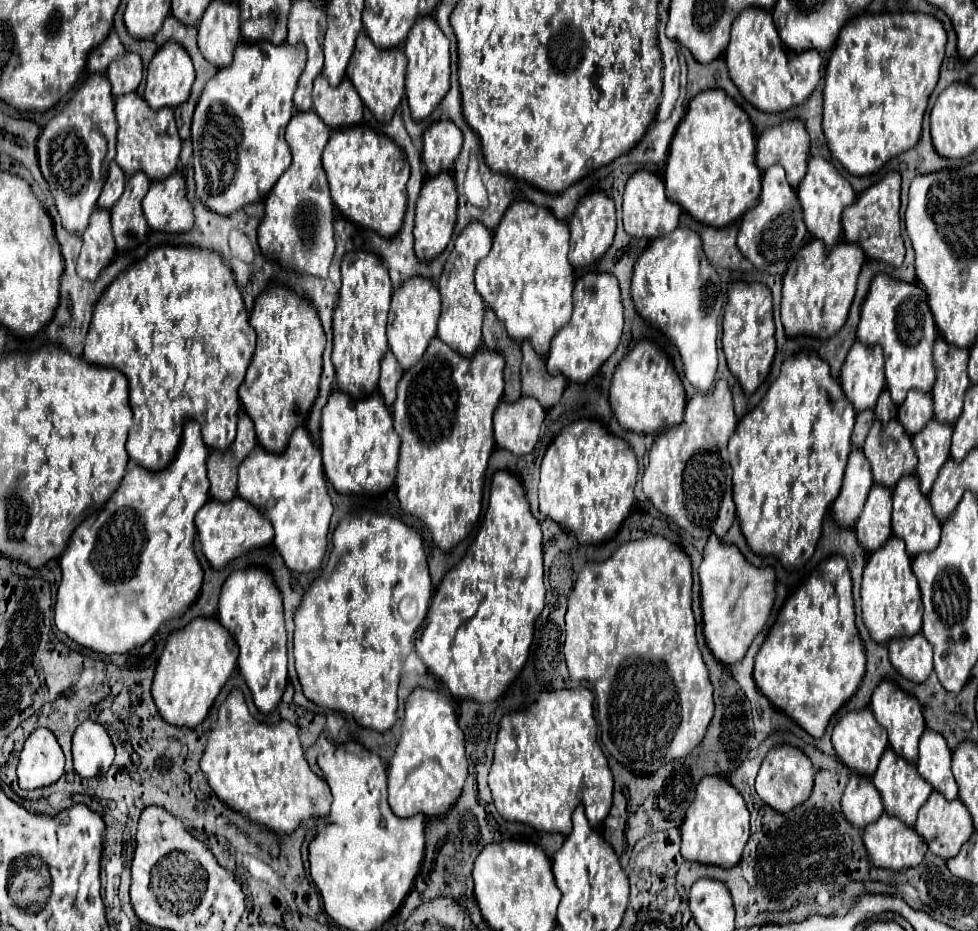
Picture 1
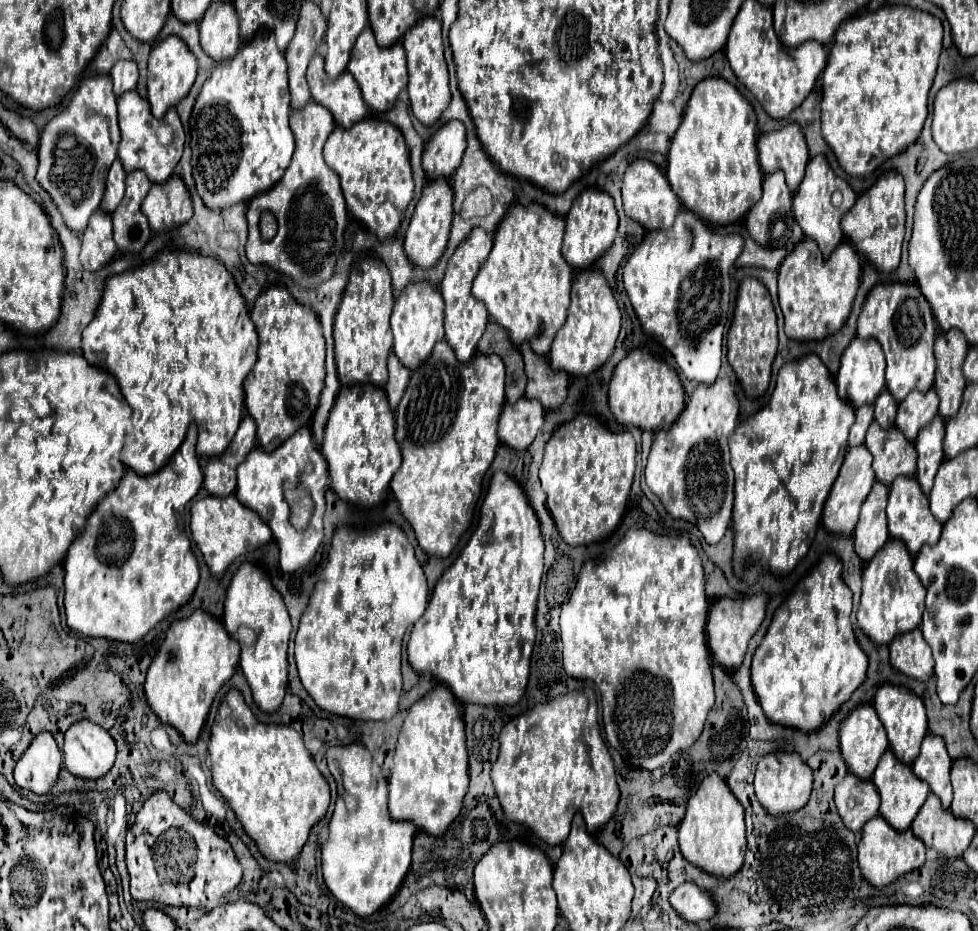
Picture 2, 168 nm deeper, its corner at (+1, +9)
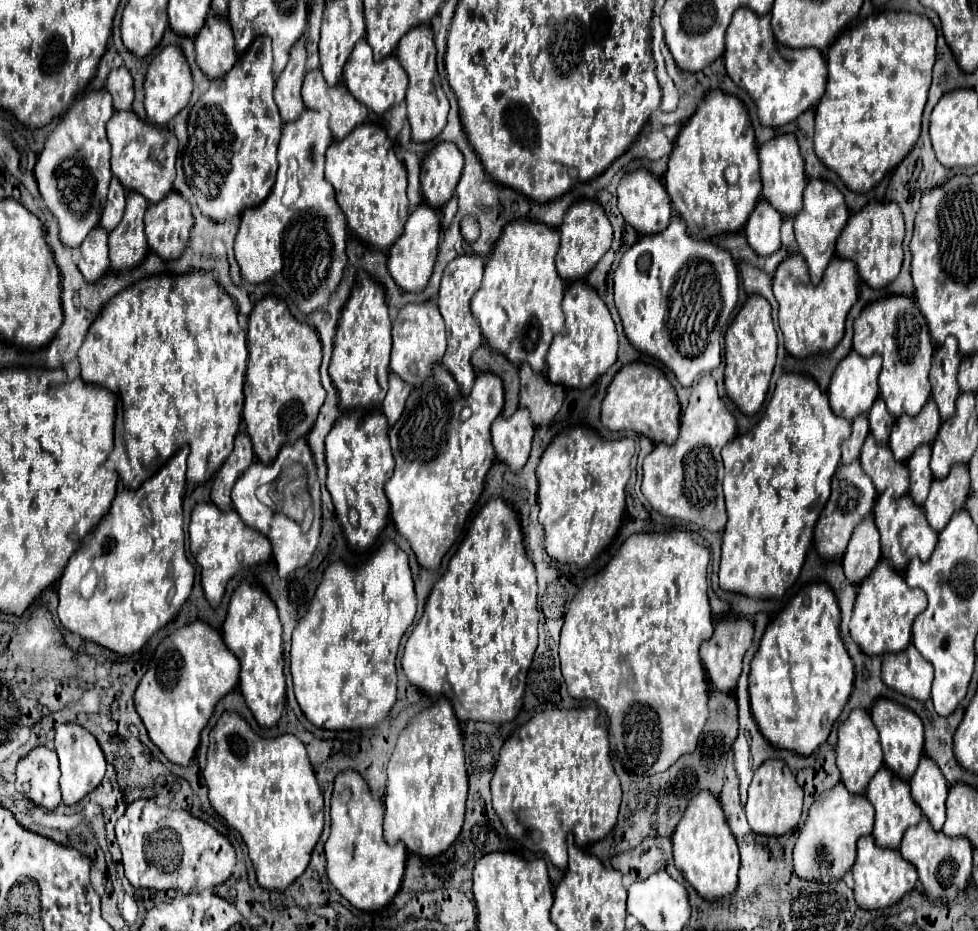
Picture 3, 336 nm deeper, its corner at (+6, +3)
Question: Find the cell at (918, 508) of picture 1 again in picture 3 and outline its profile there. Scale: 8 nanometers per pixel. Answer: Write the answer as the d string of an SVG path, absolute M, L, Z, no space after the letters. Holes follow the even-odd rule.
M888 488L886 492L882 492L878 496L872 514L874 514L874 524L880 532L882 556L886 560L890 560L890 564L894 568L898 568L898 572L902 572L914 556L918 556L922 562L926 562L932 556L932 552L936 548L938 534L930 528L930 524L924 516L924 510L920 506L916 506L914 500L908 494L904 494L900 498L894 498L892 490Z

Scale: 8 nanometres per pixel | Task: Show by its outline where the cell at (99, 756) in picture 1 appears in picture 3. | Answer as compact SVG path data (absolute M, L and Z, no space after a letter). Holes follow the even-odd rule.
M62 724L56 730L56 754L60 758L60 770L62 770L62 778L60 778L62 802L72 806L102 782L106 774L106 758L96 738L80 724Z

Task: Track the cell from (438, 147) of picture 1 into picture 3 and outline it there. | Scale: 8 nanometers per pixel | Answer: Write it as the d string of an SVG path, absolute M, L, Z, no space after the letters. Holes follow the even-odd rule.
M440 142L424 158L420 168L420 192L428 206L442 210L454 196L462 176L464 158L452 142Z

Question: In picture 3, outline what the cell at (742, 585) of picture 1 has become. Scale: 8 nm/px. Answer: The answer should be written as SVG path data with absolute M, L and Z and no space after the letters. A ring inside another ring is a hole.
M722 618L716 622L714 636L708 642L704 642L700 648L702 664L706 668L710 682L714 684L714 688L718 688L720 692L726 692L726 694L736 688L738 676L742 672L742 660L744 660L746 650L752 644L752 638L754 638L754 626L748 618Z

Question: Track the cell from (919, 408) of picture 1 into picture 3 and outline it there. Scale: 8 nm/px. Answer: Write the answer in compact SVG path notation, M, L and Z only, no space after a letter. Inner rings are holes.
M930 398L918 416L900 416L890 434L890 450L894 452L896 460L906 462L912 452L922 444L932 444L942 420L934 400Z

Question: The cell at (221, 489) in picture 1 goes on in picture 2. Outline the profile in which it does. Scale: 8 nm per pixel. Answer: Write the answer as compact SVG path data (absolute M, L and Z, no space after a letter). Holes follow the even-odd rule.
M245 416L241 426L229 444L229 448L213 458L207 458L203 488L211 496L229 496L237 488L237 466L245 460L249 450L255 446L255 420Z

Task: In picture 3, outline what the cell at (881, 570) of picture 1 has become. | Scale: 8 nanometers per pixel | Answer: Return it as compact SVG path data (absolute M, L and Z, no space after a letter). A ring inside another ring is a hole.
M880 560L874 572L858 586L858 598L850 620L850 636L866 656L902 652L912 642L912 622L924 608L924 592L908 588L902 574L896 572L888 560Z

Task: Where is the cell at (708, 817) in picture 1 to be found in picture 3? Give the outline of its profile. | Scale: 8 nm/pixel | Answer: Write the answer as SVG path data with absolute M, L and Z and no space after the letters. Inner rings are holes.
M700 792L688 802L688 808L682 814L672 836L672 844L674 862L686 878L686 882L694 886L698 896L714 902L736 892L740 854L716 796L712 796L710 792Z

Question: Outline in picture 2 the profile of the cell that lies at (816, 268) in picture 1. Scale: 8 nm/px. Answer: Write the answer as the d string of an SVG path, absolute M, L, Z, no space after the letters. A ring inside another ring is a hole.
M803 238L803 242L785 256L779 268L779 306L785 316L785 334L799 342L823 340L827 334L835 334L851 312L859 288L859 276L861 256L849 242L843 240L831 252L831 258L823 260L815 240Z

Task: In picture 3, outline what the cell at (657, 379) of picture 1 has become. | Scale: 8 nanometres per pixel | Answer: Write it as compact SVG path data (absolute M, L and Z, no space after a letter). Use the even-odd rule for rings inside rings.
M636 364L624 366L608 386L608 392L602 400L602 424L612 430L634 430L646 438L650 438L654 444L674 444L678 440L680 430L680 402L674 392L674 386L668 382L662 370L634 370Z

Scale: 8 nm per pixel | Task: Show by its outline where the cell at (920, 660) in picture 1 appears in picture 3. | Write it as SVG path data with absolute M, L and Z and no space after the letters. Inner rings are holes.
M910 644L904 652L882 656L882 680L886 686L922 702L930 698L934 668Z

